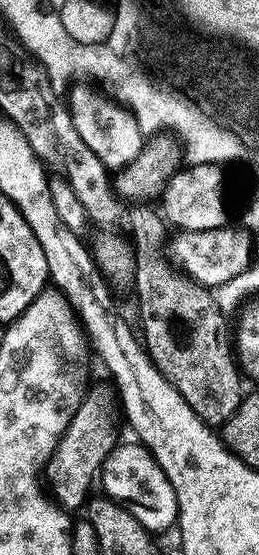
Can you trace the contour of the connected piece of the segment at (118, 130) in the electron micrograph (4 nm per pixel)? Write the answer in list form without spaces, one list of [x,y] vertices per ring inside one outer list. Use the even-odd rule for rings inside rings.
[[[79,85],[69,97],[71,118],[77,127],[77,135],[85,139],[85,147],[101,159],[108,170],[118,171],[137,156],[145,144],[145,131],[139,125],[135,114],[118,100],[112,99],[106,92],[98,93],[87,85]]]

